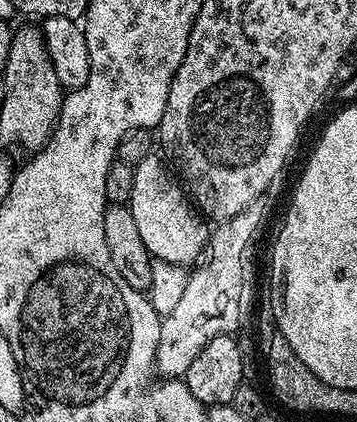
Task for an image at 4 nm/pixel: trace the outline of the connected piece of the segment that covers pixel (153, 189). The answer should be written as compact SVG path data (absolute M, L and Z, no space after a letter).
M162 156L146 157L134 167L133 191L129 204L145 247L155 261L167 261L170 265L184 267L194 266L208 248L209 229L203 226L204 218L197 212L184 186L173 176Z

